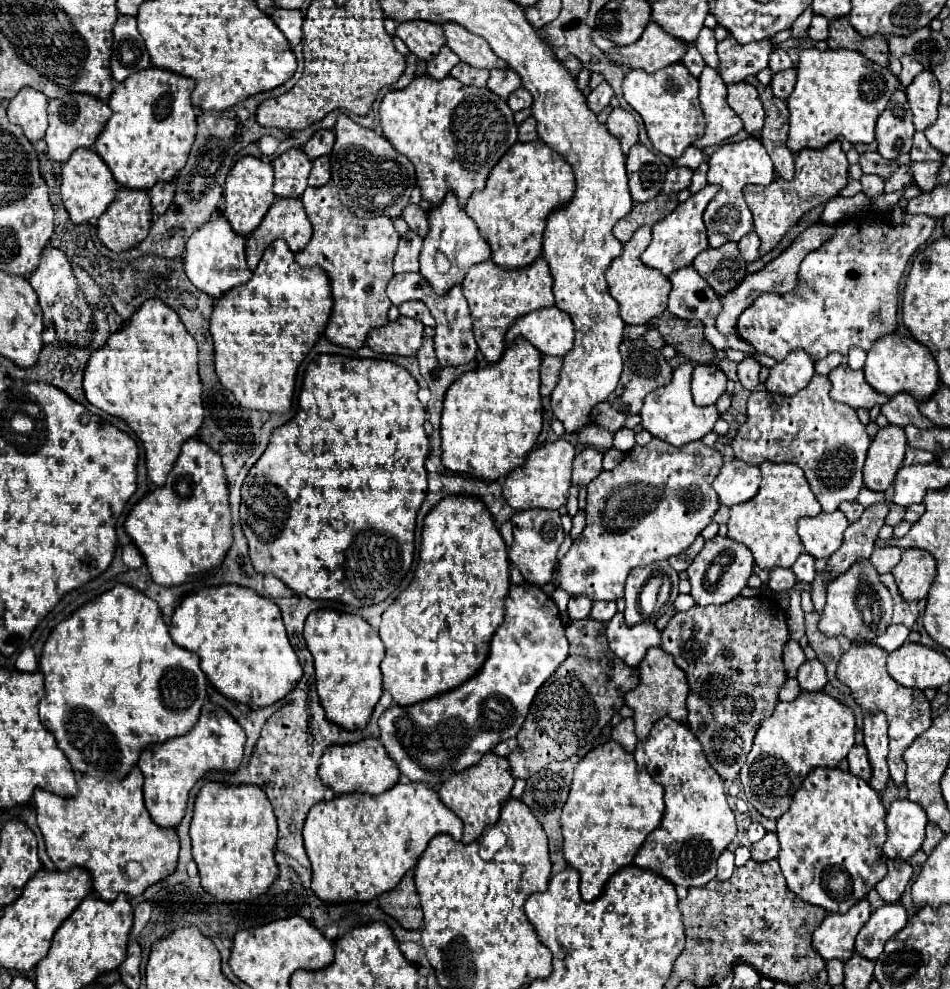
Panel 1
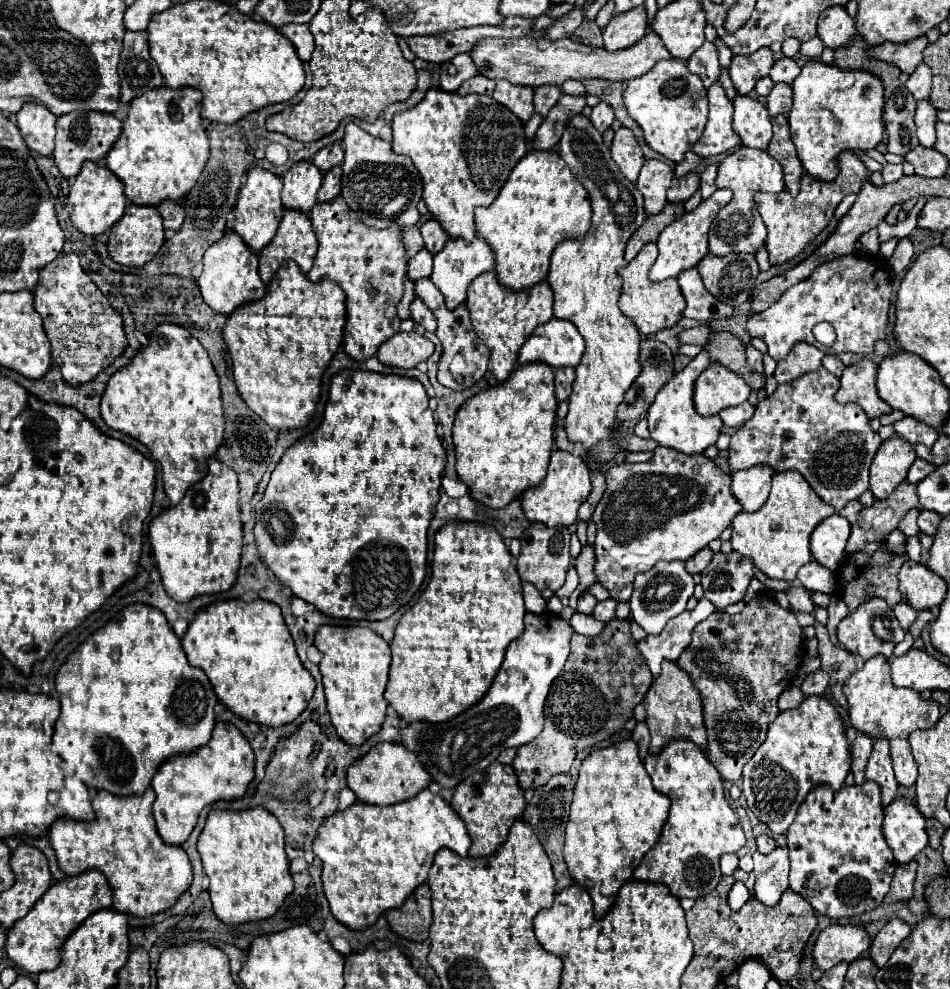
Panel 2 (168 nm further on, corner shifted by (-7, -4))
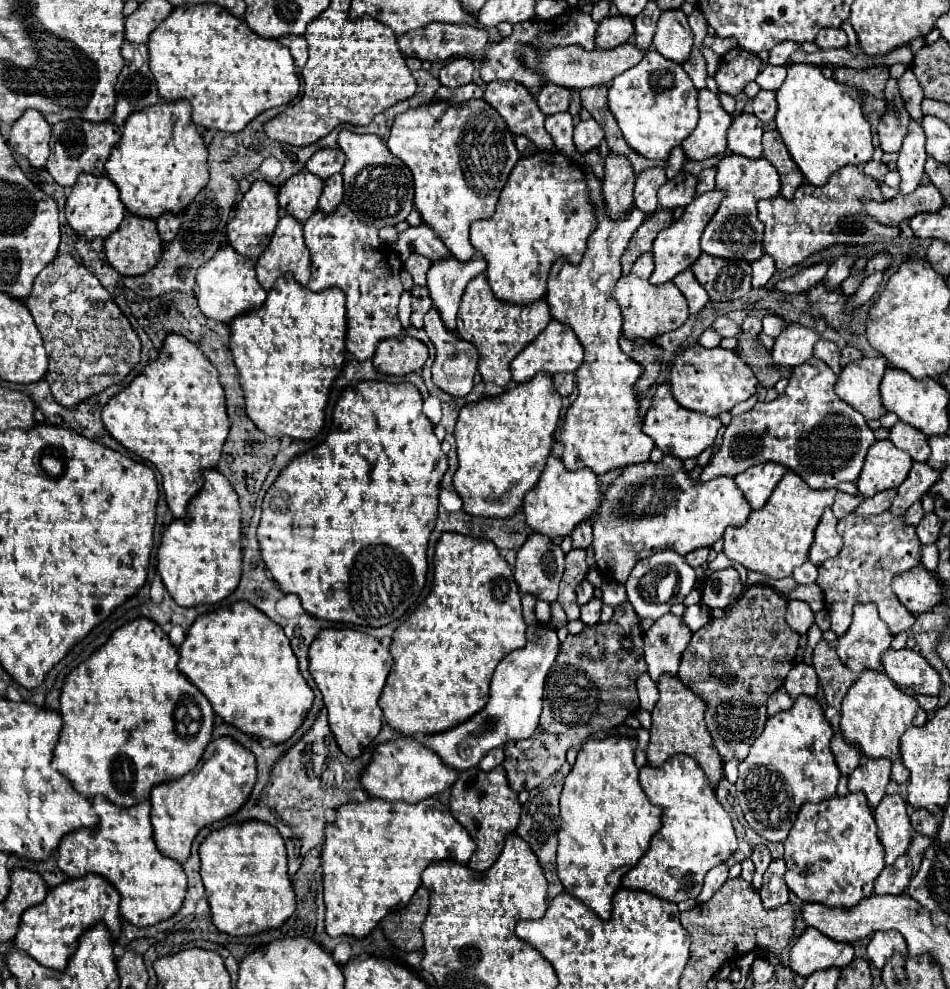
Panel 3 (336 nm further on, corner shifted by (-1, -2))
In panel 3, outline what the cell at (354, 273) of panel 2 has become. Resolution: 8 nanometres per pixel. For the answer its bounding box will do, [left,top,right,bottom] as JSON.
[304,204,402,360]

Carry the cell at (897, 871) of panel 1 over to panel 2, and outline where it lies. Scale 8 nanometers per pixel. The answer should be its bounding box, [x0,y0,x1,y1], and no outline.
[884,862,916,904]

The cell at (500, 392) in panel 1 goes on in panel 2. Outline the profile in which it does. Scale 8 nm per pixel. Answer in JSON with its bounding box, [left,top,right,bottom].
[454,362,558,508]

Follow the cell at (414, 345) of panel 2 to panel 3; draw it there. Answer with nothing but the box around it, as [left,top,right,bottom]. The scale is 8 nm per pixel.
[374,334,428,374]

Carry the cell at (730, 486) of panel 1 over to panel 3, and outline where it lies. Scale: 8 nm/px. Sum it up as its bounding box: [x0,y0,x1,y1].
[734,462,786,510]

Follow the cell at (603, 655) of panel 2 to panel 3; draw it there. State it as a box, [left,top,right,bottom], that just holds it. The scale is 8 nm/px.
[502,608,646,792]

